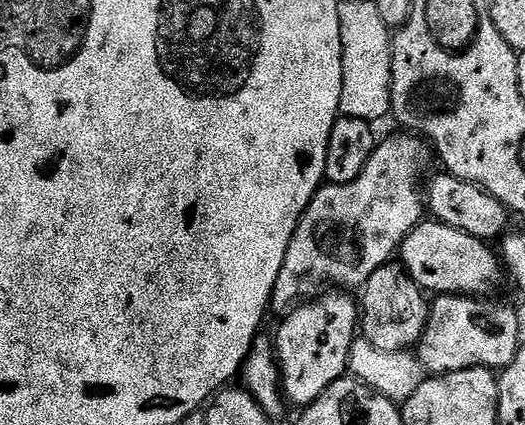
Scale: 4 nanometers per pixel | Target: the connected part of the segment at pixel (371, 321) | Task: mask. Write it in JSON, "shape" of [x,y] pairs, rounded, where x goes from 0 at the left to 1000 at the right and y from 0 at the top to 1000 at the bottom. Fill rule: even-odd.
{"shape":[[[750,624],[720,631],[691,673],[686,696],[686,774],[691,795],[718,824],[771,828],[787,819],[806,788],[817,746],[810,687],[771,635]]]}

